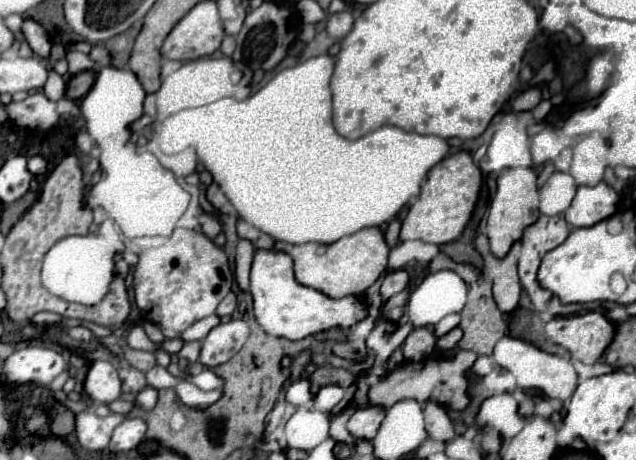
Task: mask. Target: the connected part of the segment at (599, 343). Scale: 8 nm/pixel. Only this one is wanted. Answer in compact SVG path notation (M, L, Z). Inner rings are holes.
M590 311L570 319L556 317L546 323L546 335L554 343L566 347L572 357L590 365L600 361L602 353L612 343L614 333L614 323L600 311Z

